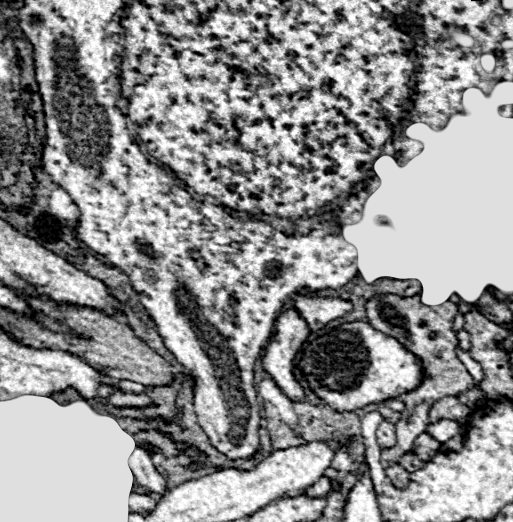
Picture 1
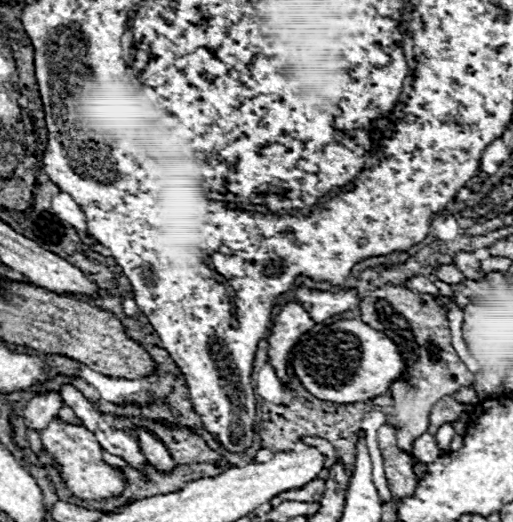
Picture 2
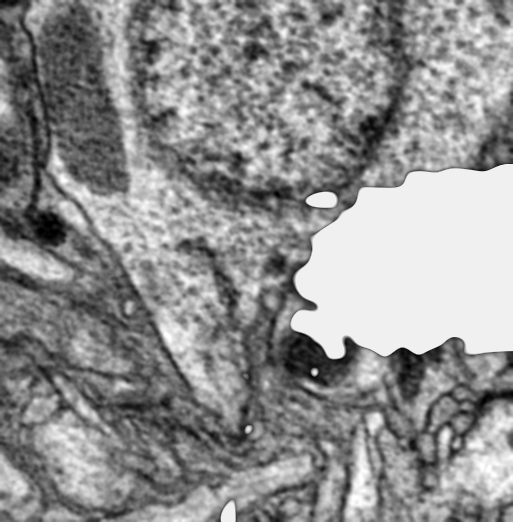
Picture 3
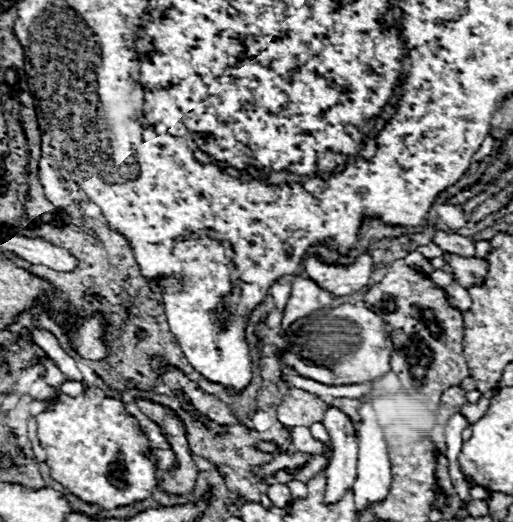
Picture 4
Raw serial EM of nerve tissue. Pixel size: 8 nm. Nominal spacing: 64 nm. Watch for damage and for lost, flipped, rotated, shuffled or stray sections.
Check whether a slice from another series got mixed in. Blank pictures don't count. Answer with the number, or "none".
none

